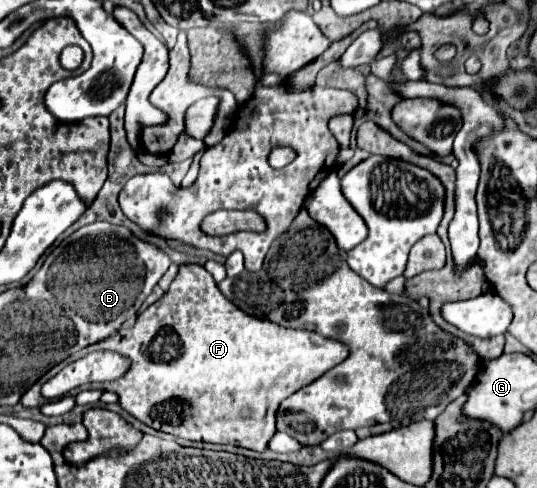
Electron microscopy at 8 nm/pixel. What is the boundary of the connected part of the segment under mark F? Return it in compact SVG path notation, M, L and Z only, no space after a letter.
M181 264L169 292L137 318L139 340L123 340L121 328L115 336L97 344L101 350L123 352L133 360L133 366L123 378L107 384L91 384L91 388L117 392L123 410L137 420L187 440L235 444L263 452L275 434L279 404L349 356L349 348L343 342L307 330L283 328L271 320L245 314L219 292L213 276L201 264Z

